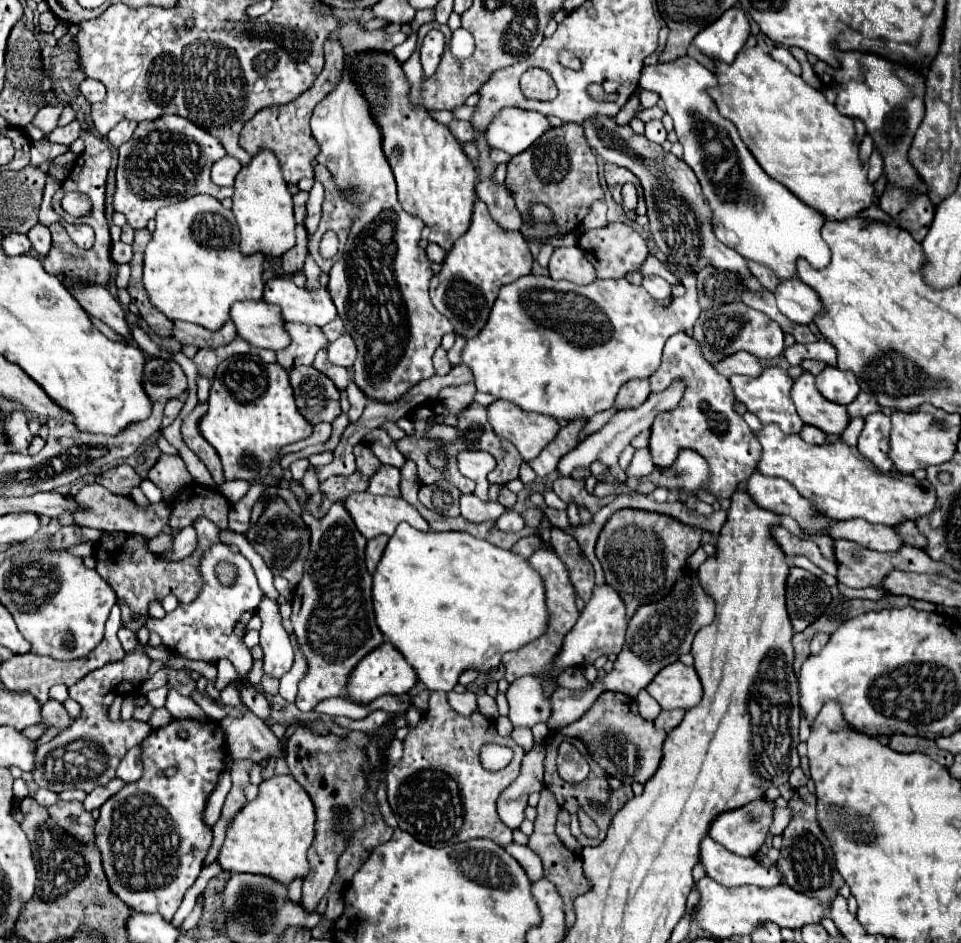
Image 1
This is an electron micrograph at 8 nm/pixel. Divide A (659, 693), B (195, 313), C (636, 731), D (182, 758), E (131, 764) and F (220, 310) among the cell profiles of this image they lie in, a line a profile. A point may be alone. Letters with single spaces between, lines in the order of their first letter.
A
B F
C
D
E

